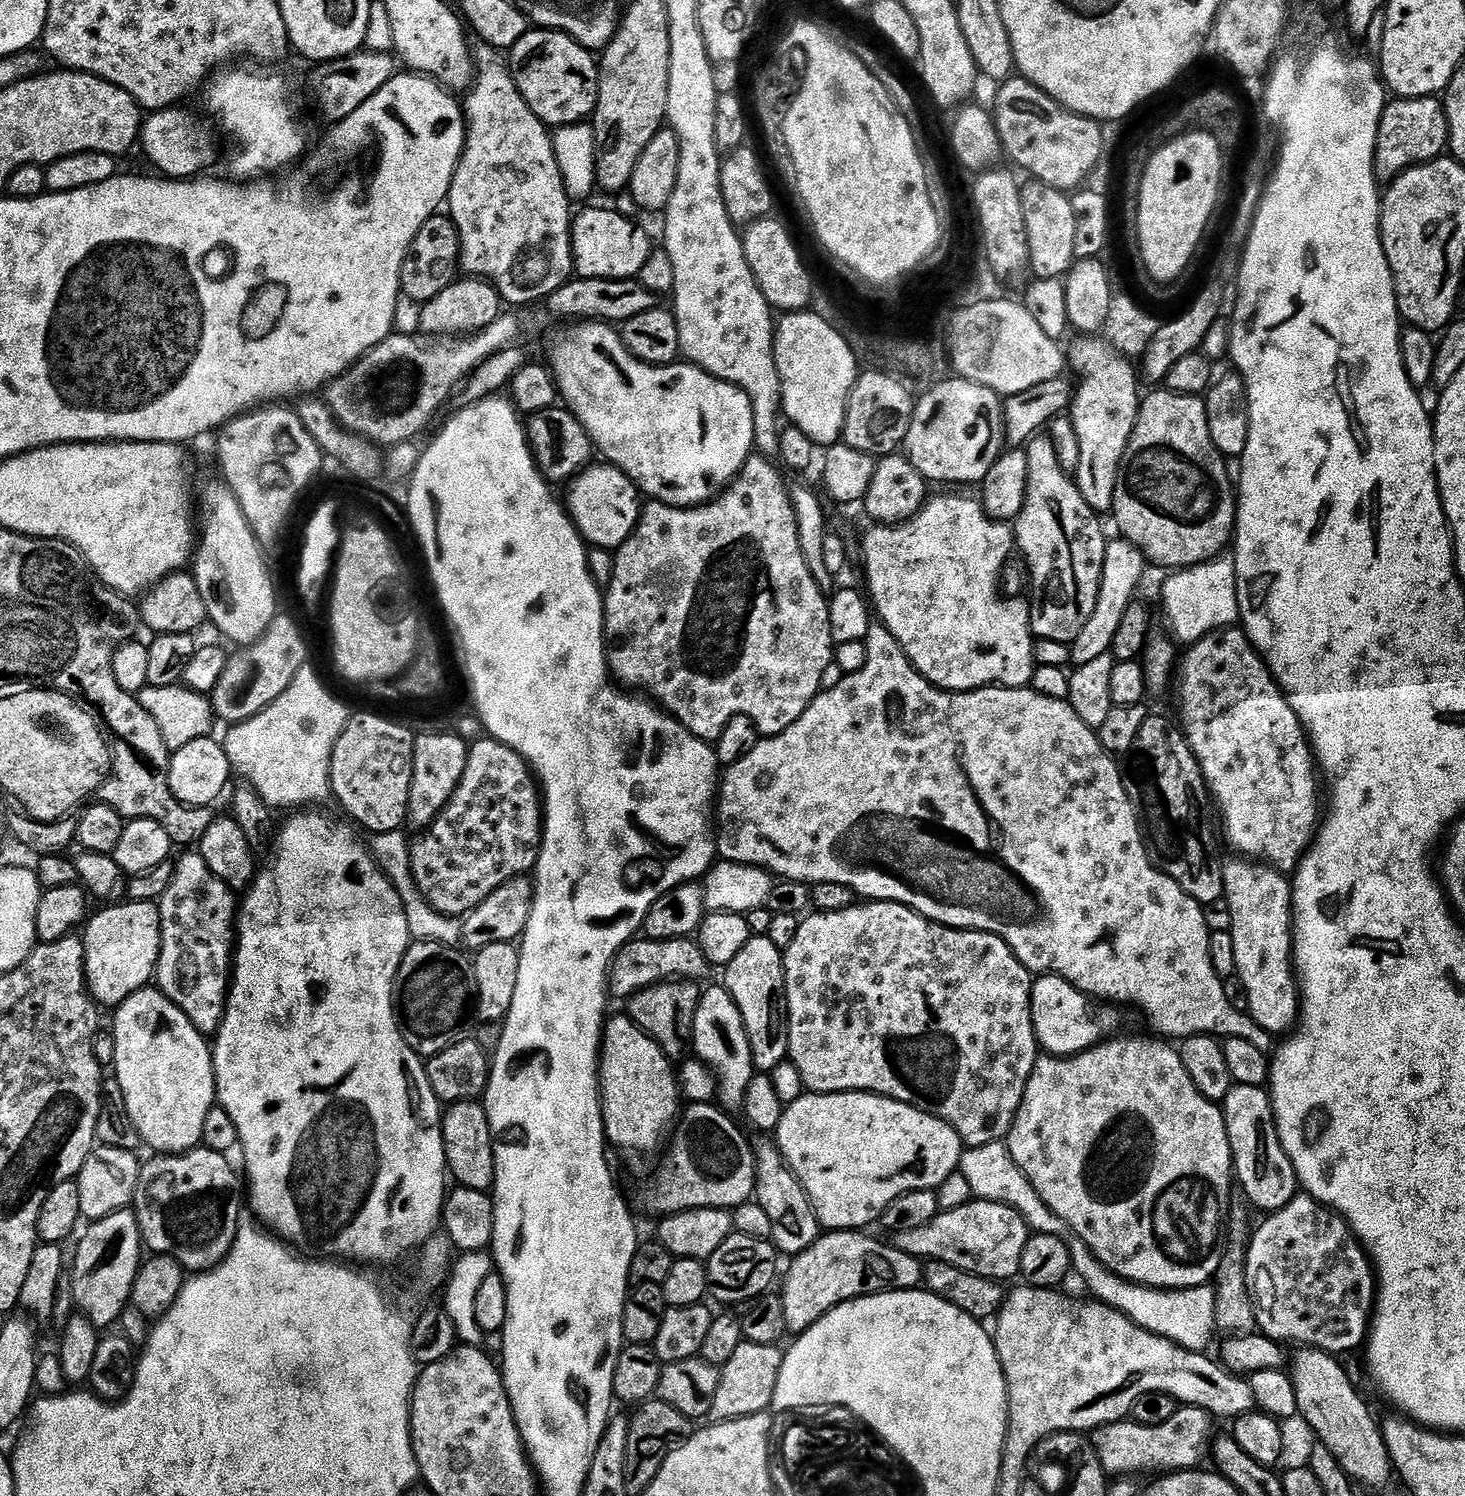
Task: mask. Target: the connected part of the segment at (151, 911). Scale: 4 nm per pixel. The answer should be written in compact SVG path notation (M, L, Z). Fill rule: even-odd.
M150 900L121 902L99 910L101 912L87 921L82 932L84 973L88 995L97 1005L112 1010L130 998L130 994L153 983L160 953L160 910Z

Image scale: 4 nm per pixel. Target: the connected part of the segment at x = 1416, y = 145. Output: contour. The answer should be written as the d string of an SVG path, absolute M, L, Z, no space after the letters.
M1423 96L1417 100L1396 98L1385 103L1376 139L1376 178L1391 182L1407 168L1426 164L1445 155L1448 142L1448 113L1437 97Z

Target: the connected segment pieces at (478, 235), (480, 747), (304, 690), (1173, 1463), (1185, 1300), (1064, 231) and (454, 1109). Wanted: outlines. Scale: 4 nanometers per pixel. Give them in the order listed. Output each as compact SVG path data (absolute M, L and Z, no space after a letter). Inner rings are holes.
M483 42L477 45L472 48L476 73L467 93L468 104L466 100L468 138L464 141L464 153L448 191L446 208L460 231L463 271L469 277L491 282L492 260L486 260L486 256L492 254L492 222L498 212L496 198L508 202L508 186L518 186L520 174L534 178L534 170L554 170L554 166L532 164L552 164L552 160L558 162L558 158L549 129L524 100L509 61L500 57L503 56L501 49L491 48ZM498 164L510 164L508 170L512 172L498 174Z
M491 738L483 739L469 747L466 770L452 801L436 817L432 827L421 835L424 837L410 848L412 876L423 899L444 918L467 916L483 900L490 898L494 890L531 873L540 856L540 845L544 843L542 792L533 769L510 746Z
M305 664L285 696L254 717L231 725L222 743L235 775L244 777L270 809L324 806L320 804L333 797L333 748L349 719L347 708L322 684L311 665Z
M1177 1407L1177 1412L1161 1424L1135 1424L1132 1418L1119 1420L1117 1424L1104 1424L1090 1436L1091 1447L1102 1454L1102 1466L1112 1478L1132 1478L1135 1472L1148 1472L1151 1468L1164 1470L1196 1470L1201 1467L1204 1452L1209 1451L1213 1417L1201 1408Z
M1109 1273L1094 1296L1099 1303L1108 1304L1126 1313L1148 1332L1167 1338L1192 1352L1205 1351L1212 1338L1212 1332L1215 1333L1216 1330L1216 1291L1210 1286L1177 1290L1153 1289L1123 1280L1115 1273Z
M1028 183L1032 184L1025 186L1022 201L1030 268L1037 272L1036 276L1041 281L1063 277L1077 259L1074 254L1076 219L1071 199L1061 189L1052 188L1049 184Z
M475 1099L449 1103L440 1125L444 1139L444 1163L447 1171L463 1188L488 1192L496 1183L496 1146L483 1103Z

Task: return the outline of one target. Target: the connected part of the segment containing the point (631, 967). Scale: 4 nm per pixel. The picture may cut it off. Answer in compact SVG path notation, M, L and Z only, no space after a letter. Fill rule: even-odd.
M637 938L620 949L610 969L610 992L613 997L631 998L644 988L655 989L663 980L700 982L710 971L708 959L695 939L649 940Z

